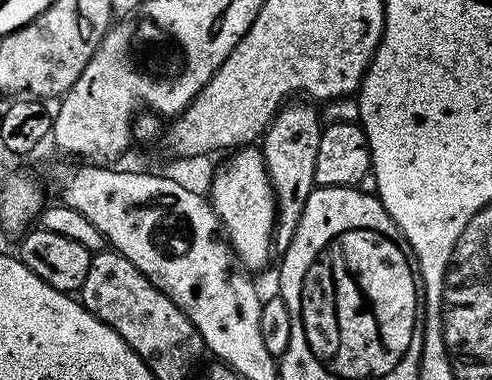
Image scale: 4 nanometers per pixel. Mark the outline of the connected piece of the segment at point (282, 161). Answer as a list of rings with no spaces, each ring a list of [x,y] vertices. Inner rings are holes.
[[[290,100],[277,111],[260,139],[259,149],[277,201],[277,220],[273,223],[273,249],[278,255],[287,252],[291,236],[295,236],[295,228],[299,228],[307,196],[311,196],[317,186],[315,160],[319,160],[322,129],[323,119],[316,105],[305,100]]]

